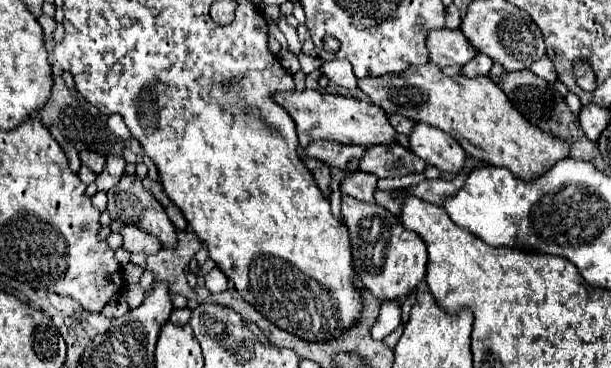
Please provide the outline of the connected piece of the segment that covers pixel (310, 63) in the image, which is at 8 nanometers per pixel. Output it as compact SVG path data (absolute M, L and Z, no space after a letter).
M304 53L297 54L297 58L299 59L301 70L306 75L318 70L322 64L322 60L320 58L313 58Z

